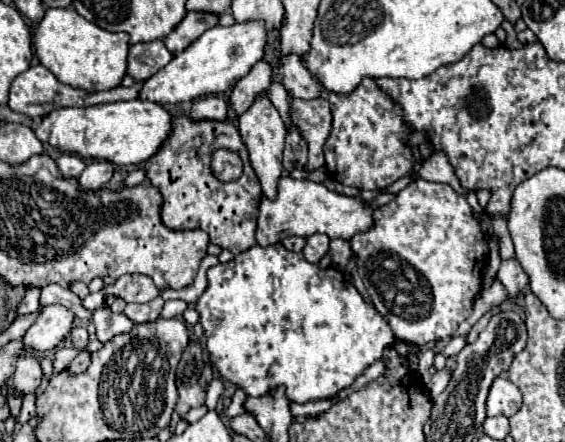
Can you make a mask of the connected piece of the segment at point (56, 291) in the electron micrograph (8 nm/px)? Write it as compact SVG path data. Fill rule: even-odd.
M48 284L42 290L40 304L42 306L46 306L46 304L62 304L62 306L70 308L76 314L76 318L82 318L82 320L90 320L90 316L92 316L92 310L86 310L82 306L82 300L76 294L72 294L70 290L64 290L58 284Z

